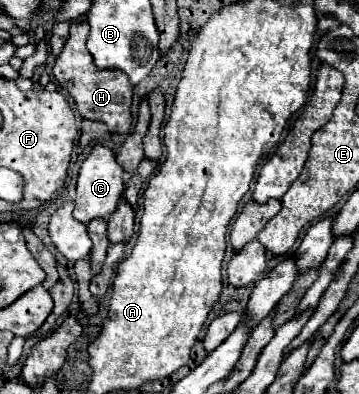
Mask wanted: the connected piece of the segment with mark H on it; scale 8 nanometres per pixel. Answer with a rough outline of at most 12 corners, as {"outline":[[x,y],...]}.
{"outline":[[88,23],[70,25],[54,81],[84,119],[110,133],[132,125],[132,89],[118,69],[98,69]]}

